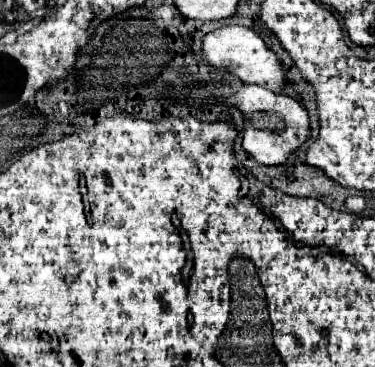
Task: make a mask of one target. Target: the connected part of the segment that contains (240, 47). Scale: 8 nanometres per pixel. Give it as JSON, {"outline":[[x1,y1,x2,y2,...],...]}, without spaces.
{"outline":[[222,26,214,34,208,34,204,38,204,58,208,64,220,68,220,70,230,70,236,74,244,84,256,84,264,86,276,94,282,94,282,88,286,84,286,72,280,62,280,58,264,44,264,40,250,28,244,26]]}

